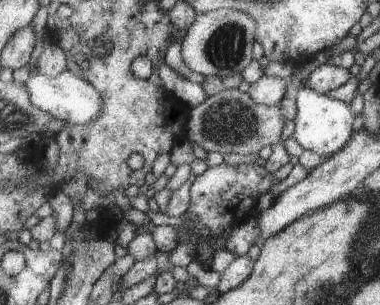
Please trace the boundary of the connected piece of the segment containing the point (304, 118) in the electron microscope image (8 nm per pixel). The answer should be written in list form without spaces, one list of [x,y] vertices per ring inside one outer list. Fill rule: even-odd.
[[[304,85],[297,96],[296,107],[292,138],[295,138],[304,150],[329,157],[344,150],[354,138],[353,124],[356,123],[357,117],[353,114],[350,104],[333,100]]]

